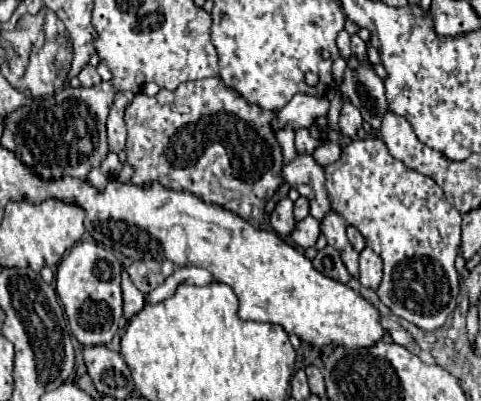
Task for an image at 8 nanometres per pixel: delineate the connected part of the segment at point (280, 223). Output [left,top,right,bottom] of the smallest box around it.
[270,198,296,236]

